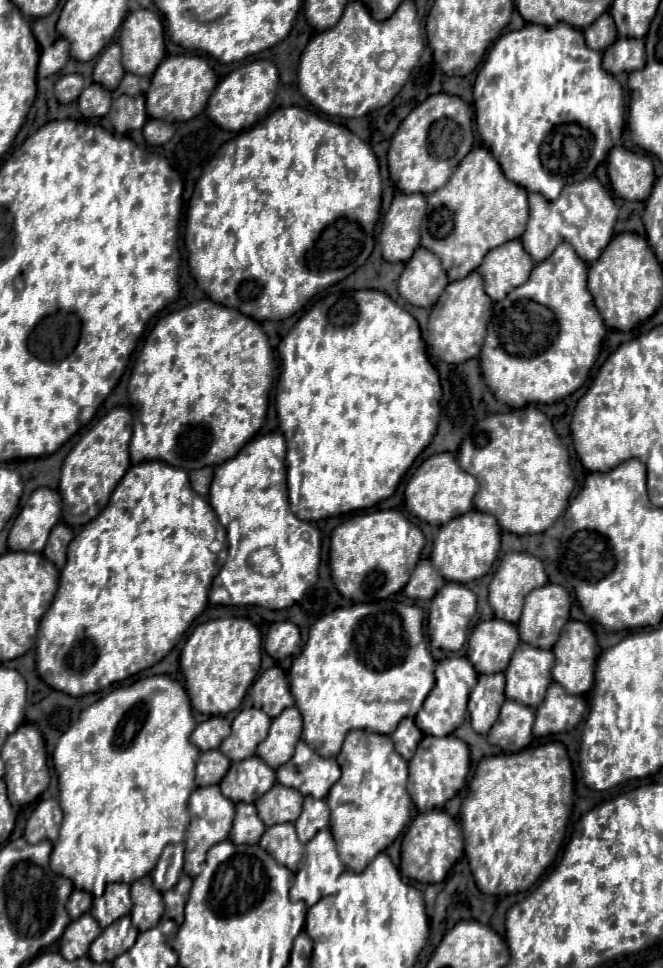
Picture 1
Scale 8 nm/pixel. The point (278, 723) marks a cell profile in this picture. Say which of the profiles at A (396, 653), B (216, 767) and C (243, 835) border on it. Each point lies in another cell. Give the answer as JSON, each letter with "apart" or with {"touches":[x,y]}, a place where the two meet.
{"A":{"touches":[301,719]},"B":"apart","C":"apart"}

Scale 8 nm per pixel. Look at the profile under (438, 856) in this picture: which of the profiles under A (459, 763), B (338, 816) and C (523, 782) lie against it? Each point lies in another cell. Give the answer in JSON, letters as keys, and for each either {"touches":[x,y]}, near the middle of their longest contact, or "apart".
{"A":{"touches":[429,810]},"B":{"touches":[407,825]},"C":{"touches":[462,836]}}

